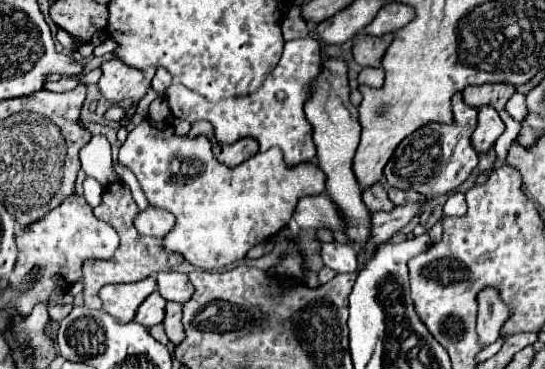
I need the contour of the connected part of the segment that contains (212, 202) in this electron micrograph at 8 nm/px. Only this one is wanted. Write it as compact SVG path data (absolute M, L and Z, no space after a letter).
M146 118L128 134L126 142L120 148L118 160L138 176L152 206L164 208L174 214L174 230L170 230L170 234L166 234L162 240L164 250L182 254L184 260L202 270L214 270L242 260L252 246L276 236L284 226L288 226L294 206L302 196L316 196L326 190L326 176L318 168L318 164L306 162L298 164L296 168L286 168L286 164L282 162L282 150L278 150L276 146L270 148L266 156L254 154L254 158L248 158L240 166L228 168L214 158L210 140L206 136L180 136L176 134L174 126L166 122L154 122L150 118Z

